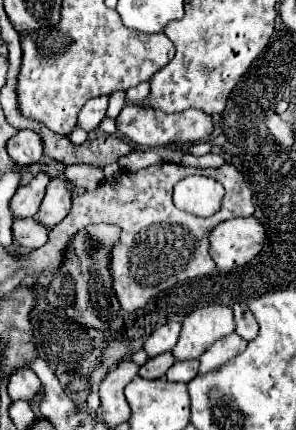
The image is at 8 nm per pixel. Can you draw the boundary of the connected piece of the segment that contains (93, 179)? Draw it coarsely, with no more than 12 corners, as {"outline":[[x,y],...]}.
{"outline":[[94,164],[66,166],[64,178],[82,190],[104,182],[104,168]]}

